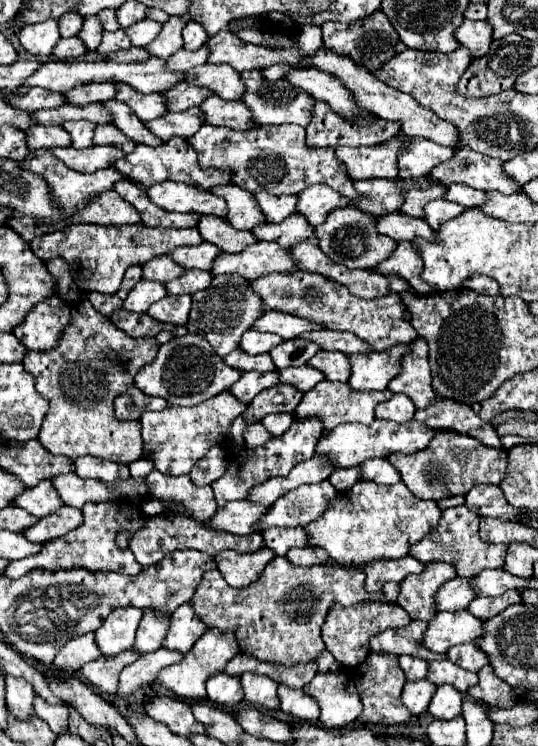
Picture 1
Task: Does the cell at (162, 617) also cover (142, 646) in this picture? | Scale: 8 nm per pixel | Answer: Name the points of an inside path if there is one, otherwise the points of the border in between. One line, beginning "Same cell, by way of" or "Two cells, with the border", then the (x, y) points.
Same cell, by way of (150, 631)

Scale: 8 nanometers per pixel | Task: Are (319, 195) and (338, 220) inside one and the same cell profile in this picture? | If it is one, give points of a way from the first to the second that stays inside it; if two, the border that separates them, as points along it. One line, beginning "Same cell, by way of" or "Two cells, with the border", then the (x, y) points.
Two cells, with the border (315, 227), (323, 224), (332, 211), (351, 205)

